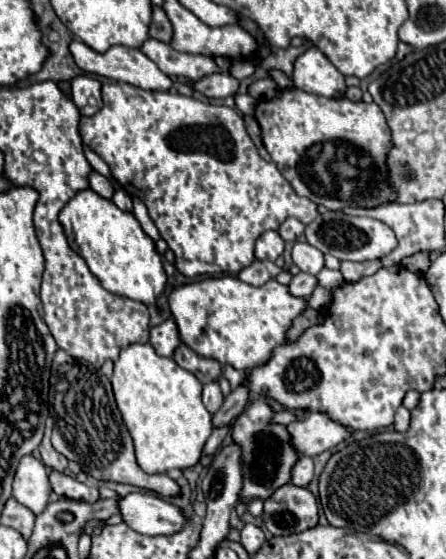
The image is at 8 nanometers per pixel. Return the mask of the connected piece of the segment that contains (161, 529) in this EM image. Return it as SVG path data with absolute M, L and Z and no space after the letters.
M149 491L133 492L123 497L119 505L125 523L143 535L173 535L187 521L177 505Z

